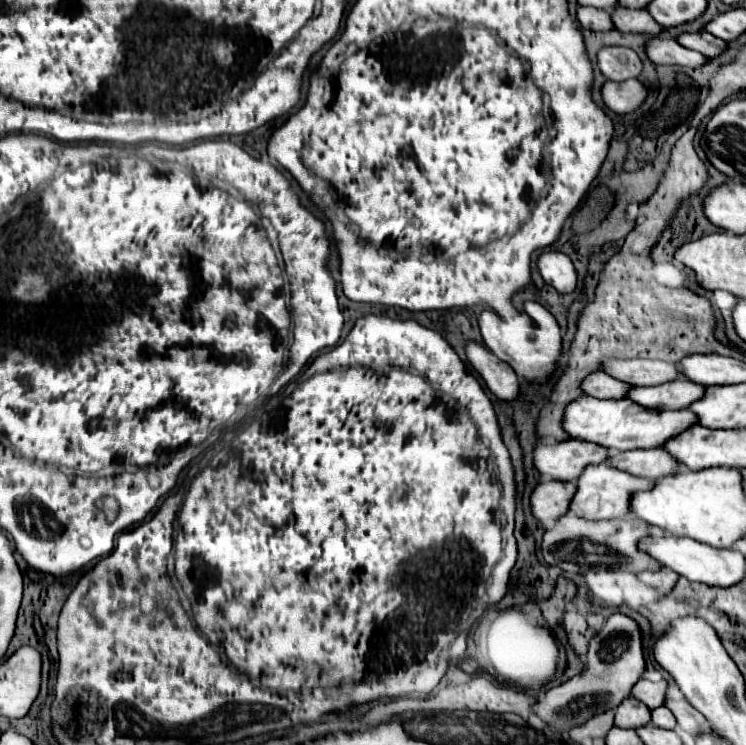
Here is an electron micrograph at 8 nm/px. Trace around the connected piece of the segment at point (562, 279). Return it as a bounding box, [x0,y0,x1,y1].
[538,251,576,293]

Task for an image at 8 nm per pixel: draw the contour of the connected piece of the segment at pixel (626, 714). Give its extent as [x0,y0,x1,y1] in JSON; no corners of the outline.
[614,697,650,729]

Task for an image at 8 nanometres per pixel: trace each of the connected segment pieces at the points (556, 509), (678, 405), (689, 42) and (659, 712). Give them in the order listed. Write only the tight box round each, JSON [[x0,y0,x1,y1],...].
[[532,481,576,523],[630,377,706,409],[678,31,728,59],[652,707,676,729]]

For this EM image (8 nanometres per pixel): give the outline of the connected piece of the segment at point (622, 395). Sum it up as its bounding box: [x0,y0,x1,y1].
[582,371,632,399]

